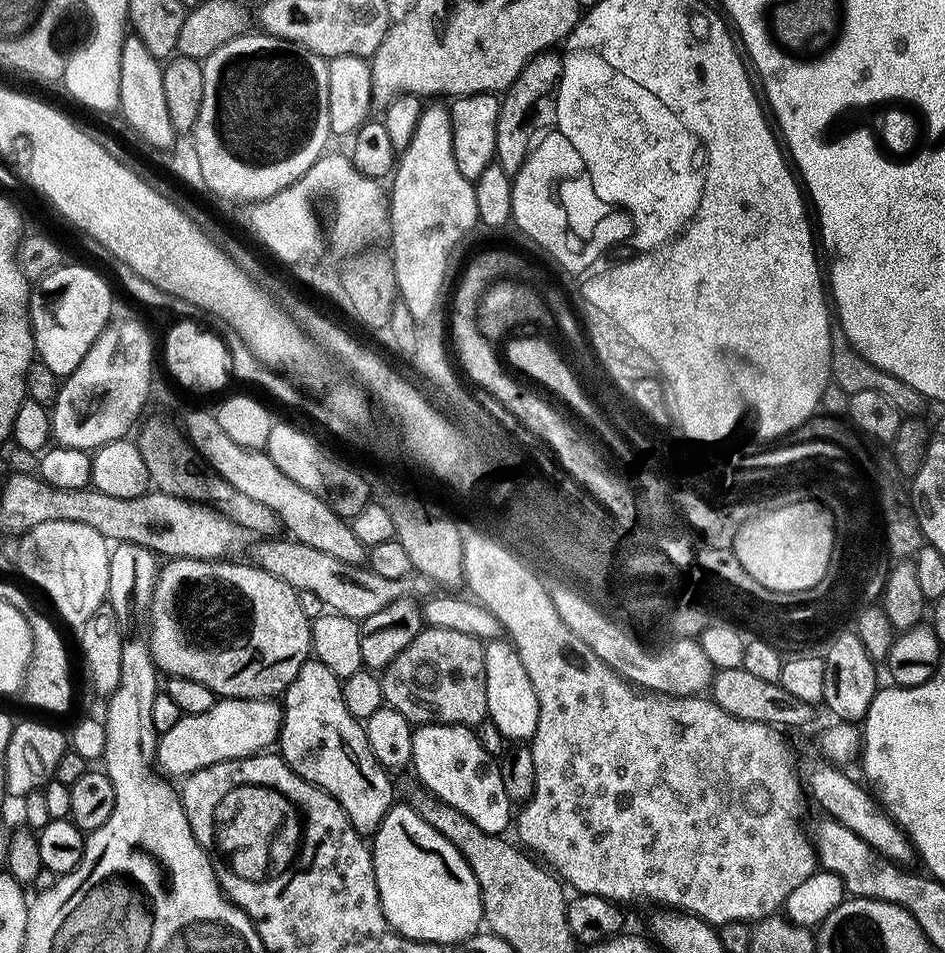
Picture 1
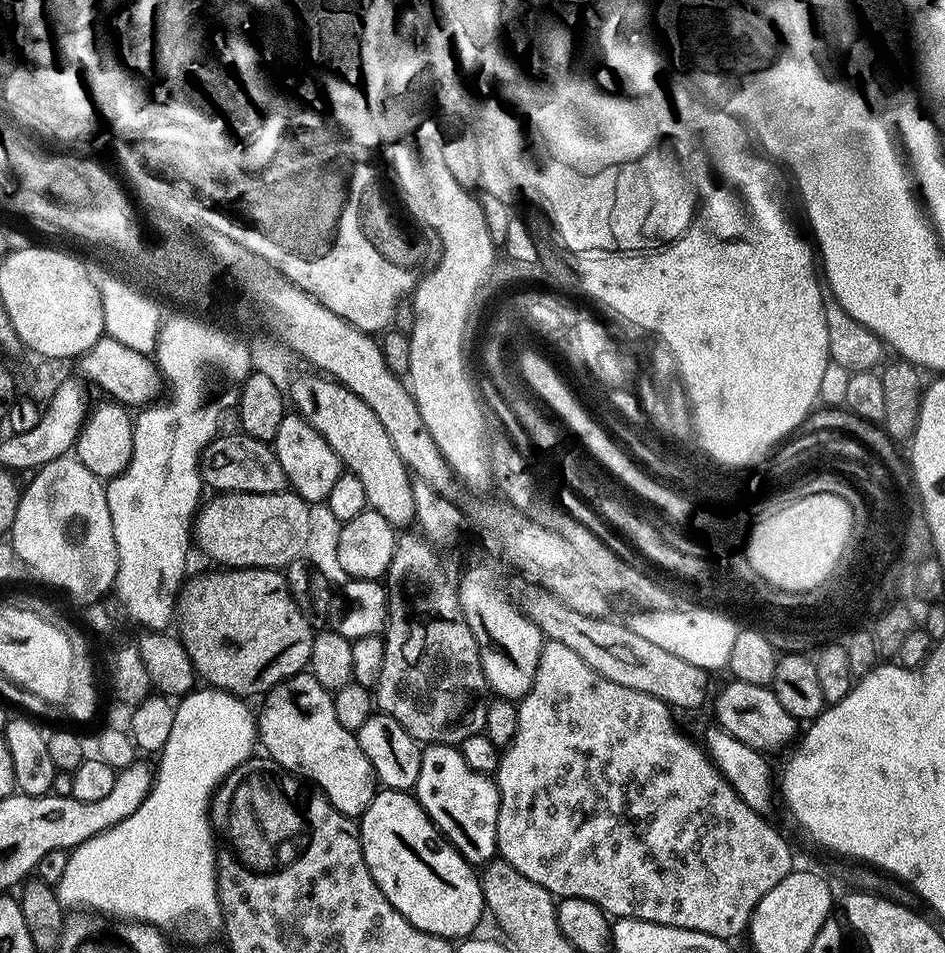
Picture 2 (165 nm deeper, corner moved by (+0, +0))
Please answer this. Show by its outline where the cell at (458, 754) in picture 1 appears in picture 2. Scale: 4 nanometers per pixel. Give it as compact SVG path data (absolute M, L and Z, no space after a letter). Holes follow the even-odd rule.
M421 739L416 745L410 794L428 819L433 820L444 834L451 838L464 853L485 854L496 848L496 801L498 793L491 771L469 763L463 751L451 740Z

